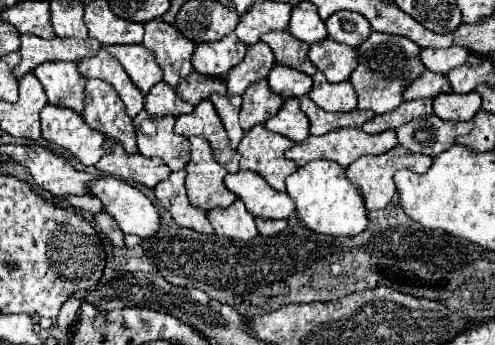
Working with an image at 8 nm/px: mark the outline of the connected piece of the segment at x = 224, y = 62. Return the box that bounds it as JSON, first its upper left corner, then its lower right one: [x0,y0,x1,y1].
[193,33,247,77]

